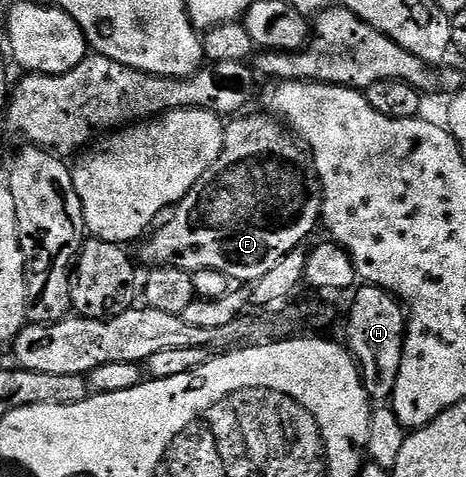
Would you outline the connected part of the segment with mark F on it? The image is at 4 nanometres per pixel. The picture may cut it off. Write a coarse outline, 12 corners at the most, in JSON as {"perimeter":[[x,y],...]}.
{"perimeter":[[244,113],[141,249],[254,285],[322,219],[314,164]]}

